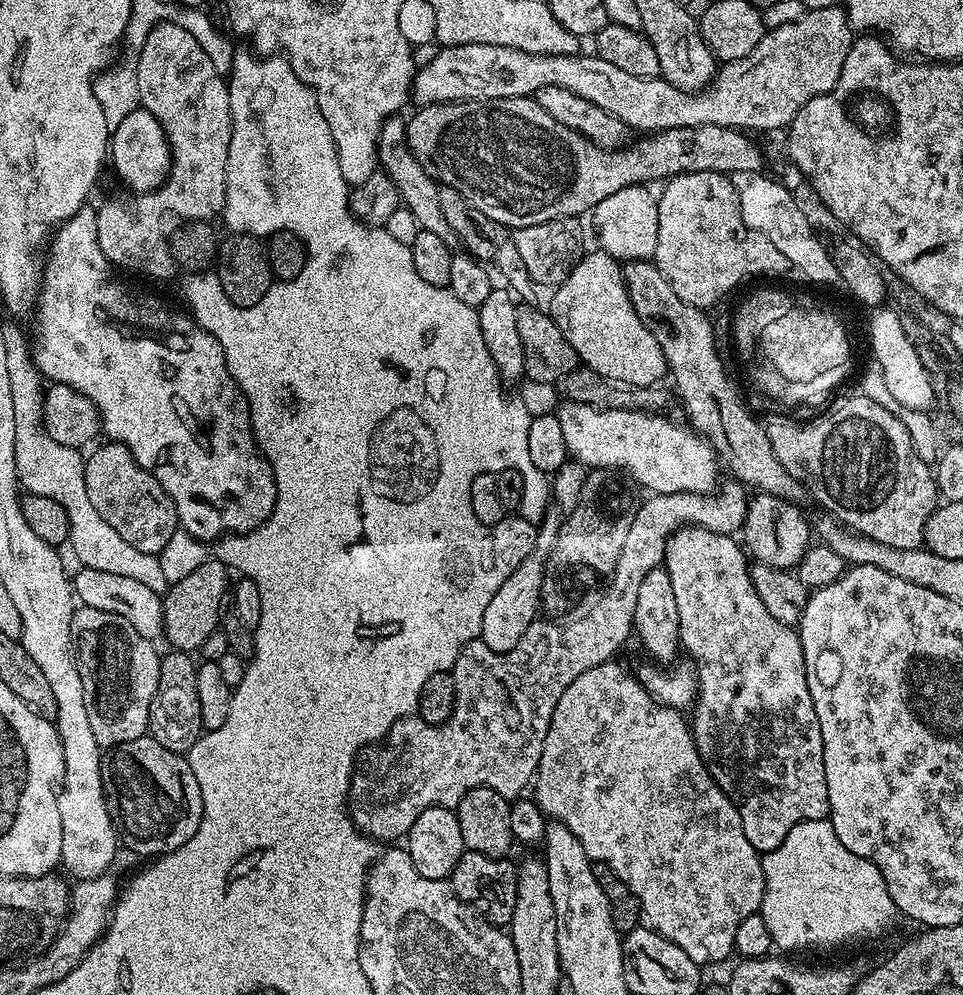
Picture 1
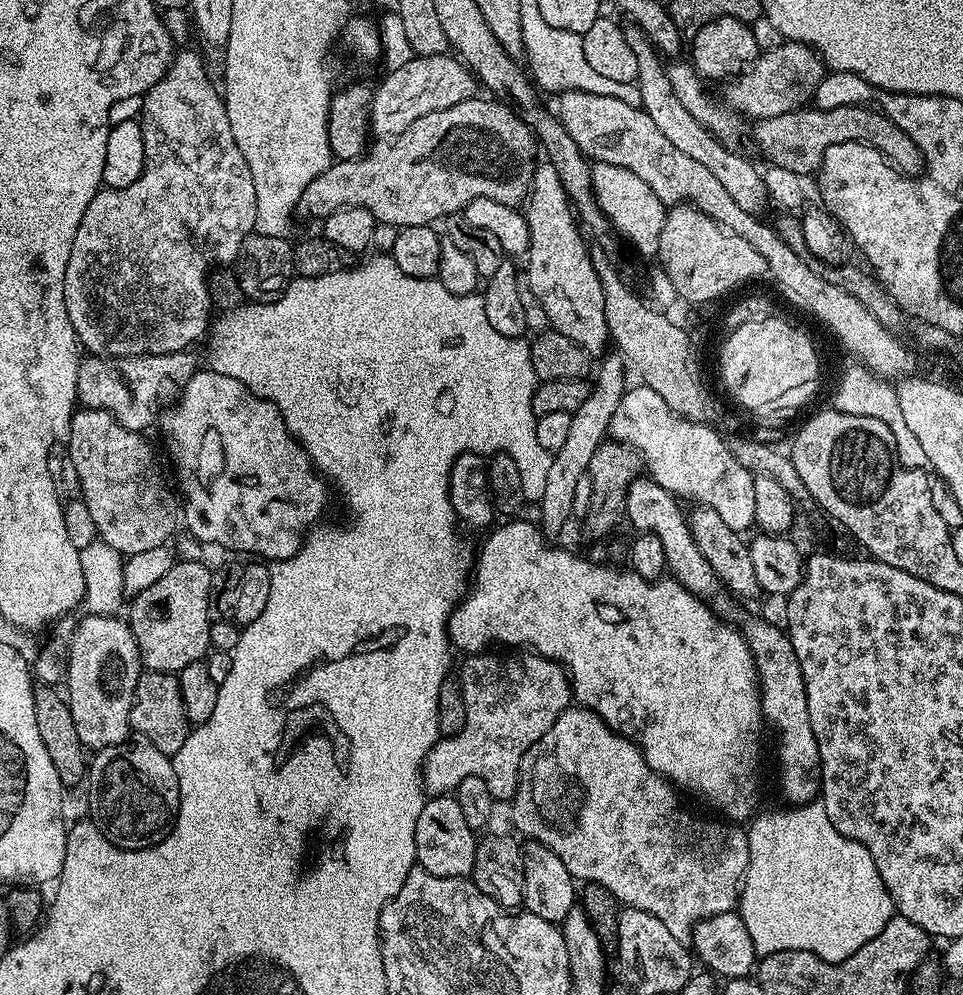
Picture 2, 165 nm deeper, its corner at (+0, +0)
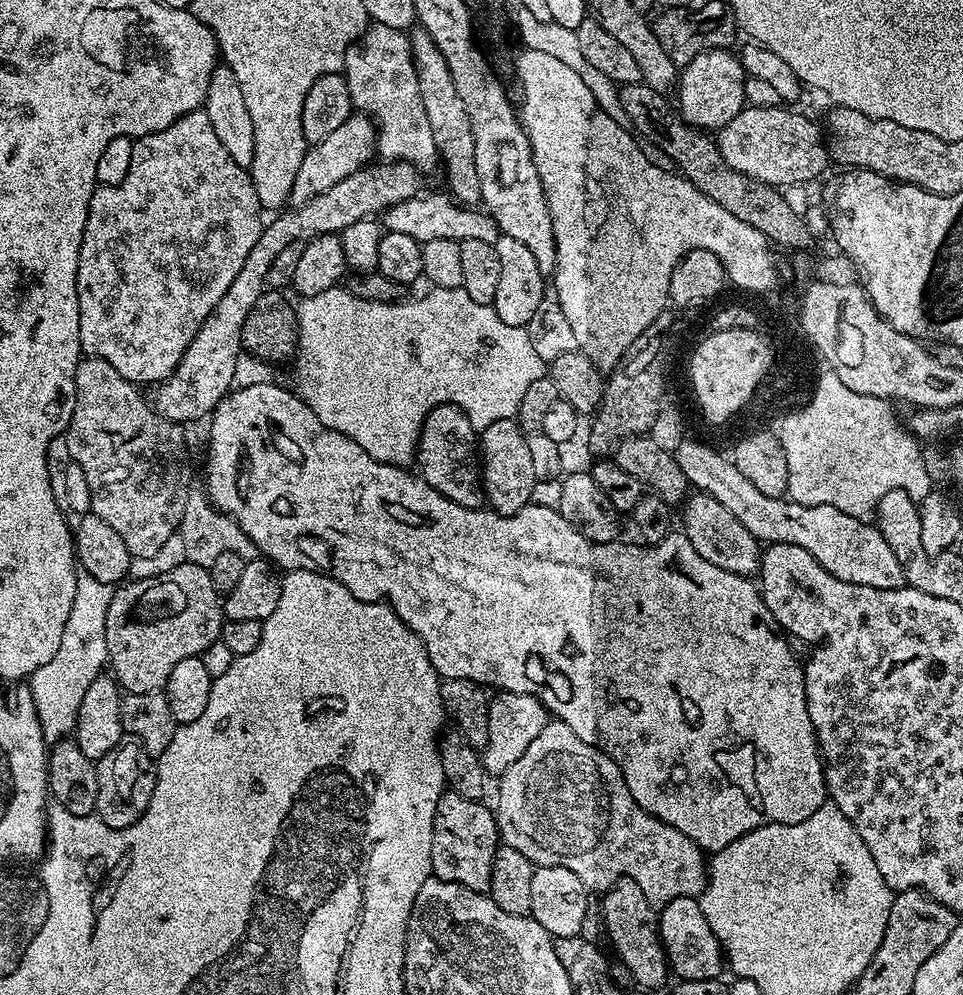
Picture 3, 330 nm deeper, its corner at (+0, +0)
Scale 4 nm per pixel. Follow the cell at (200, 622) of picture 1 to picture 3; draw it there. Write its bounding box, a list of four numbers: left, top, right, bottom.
[106,562,225,694]

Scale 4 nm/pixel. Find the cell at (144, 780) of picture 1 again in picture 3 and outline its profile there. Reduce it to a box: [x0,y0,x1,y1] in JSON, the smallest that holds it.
[95,742,156,828]

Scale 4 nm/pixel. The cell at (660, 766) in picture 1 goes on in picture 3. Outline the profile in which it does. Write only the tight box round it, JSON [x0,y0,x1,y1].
[494,719,709,906]

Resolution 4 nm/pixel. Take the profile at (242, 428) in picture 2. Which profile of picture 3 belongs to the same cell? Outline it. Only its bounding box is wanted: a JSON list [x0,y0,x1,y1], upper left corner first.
[202,383,829,853]

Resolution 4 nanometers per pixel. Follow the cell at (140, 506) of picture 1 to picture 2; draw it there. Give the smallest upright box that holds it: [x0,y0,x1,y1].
[66,407,182,558]

